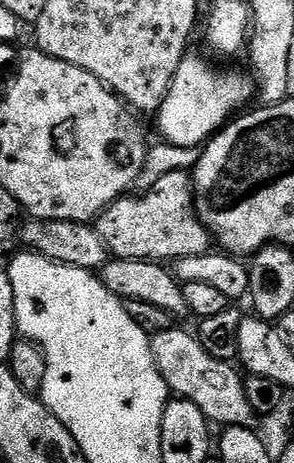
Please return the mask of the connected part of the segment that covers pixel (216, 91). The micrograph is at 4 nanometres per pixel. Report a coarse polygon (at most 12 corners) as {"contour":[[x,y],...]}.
{"contour":[[187,53],[156,112],[161,141],[208,143],[256,94]]}

